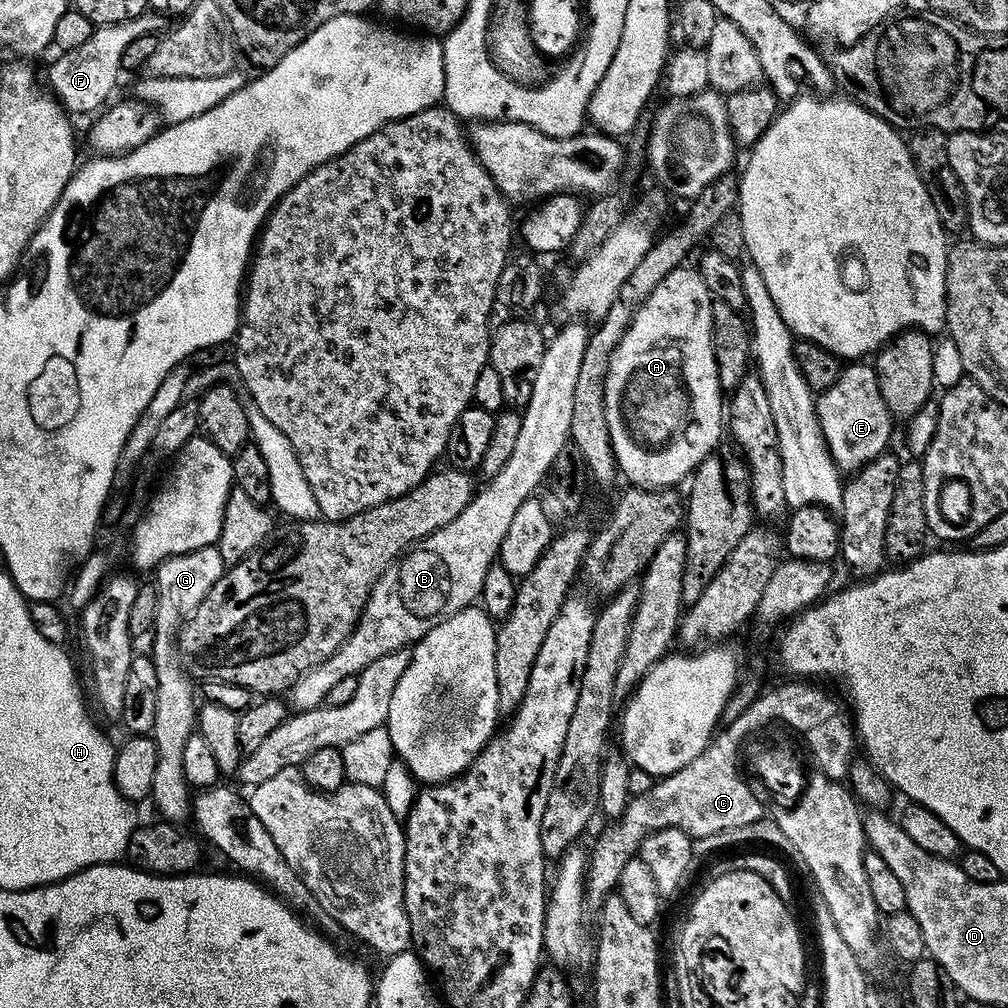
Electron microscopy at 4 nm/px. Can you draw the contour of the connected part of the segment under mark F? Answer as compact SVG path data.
M149 10L143 16L135 16L133 20L93 27L90 39L86 43L77 46L74 50L60 52L57 55L57 60L48 68L49 85L47 84L47 87L69 113L92 111L95 113L97 110L103 109L109 103L108 95L111 94L116 79L122 75L120 66L122 50L126 50L126 46L130 46L130 42L134 42L134 38L159 33L161 31L159 28L163 26L164 20L163 15Z

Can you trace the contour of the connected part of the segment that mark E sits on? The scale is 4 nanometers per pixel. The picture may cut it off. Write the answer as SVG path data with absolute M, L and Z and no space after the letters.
M848 362L843 365L838 382L830 390L816 396L816 417L828 444L828 452L841 473L851 474L889 447L894 417L878 390L876 369L868 362Z

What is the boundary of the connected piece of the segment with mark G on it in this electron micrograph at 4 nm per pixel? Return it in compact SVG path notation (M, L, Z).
M214 546L210 548L199 548L198 550L187 552L181 556L171 556L169 560L164 560L154 569L154 583L157 594L157 614L154 627L154 635L156 634L156 637L152 640L150 655L153 662L156 663L156 669L158 670L158 702L156 703L156 713L154 713L154 726L150 733L154 746L156 747L156 761L154 762L152 795L150 800L151 803L156 803L158 811L163 812L163 819L165 821L177 826L183 825L185 823L183 820L186 818L188 820L189 817L192 816L194 796L190 791L190 785L182 770L182 757L186 742L190 742L190 738L197 731L198 709L198 701L196 702L196 696L192 693L192 684L188 681L187 674L184 673L185 665L178 655L177 636L180 629L184 627L188 617L191 616L197 606L204 601L206 594L210 594L214 582L218 582L218 578L222 578L225 571L226 565L222 554Z

